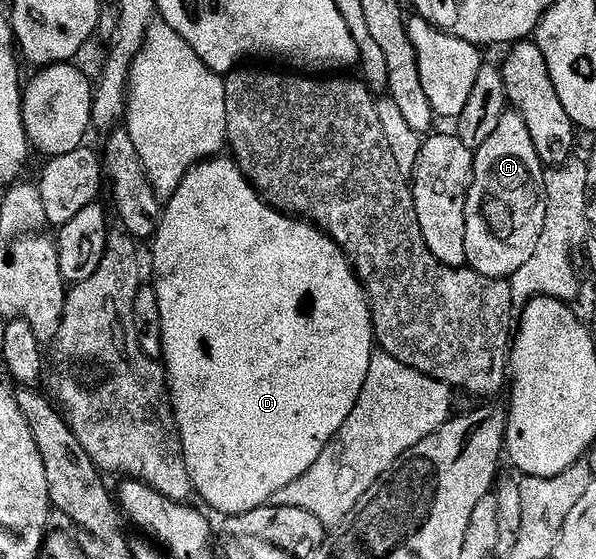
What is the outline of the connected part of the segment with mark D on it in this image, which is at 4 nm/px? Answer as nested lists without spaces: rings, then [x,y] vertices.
[[[211,158],[202,161],[200,164],[194,165],[187,172],[186,177],[180,182],[180,186],[176,190],[176,194],[172,194],[170,200],[165,201],[162,209],[162,219],[158,221],[158,232],[152,238],[154,244],[154,280],[152,286],[156,290],[156,298],[160,302],[160,330],[162,331],[162,354],[161,363],[166,369],[166,382],[168,385],[168,399],[174,417],[174,423],[178,430],[178,437],[182,439],[182,454],[188,474],[194,483],[194,490],[197,499],[202,499],[207,504],[207,509],[215,508],[216,511],[222,512],[223,517],[239,516],[245,512],[251,512],[257,508],[270,504],[272,494],[276,494],[276,490],[284,490],[284,486],[288,486],[292,482],[296,482],[296,478],[300,478],[310,467],[312,462],[316,462],[316,458],[320,458],[320,454],[326,449],[327,444],[333,440],[334,435],[344,426],[344,422],[348,418],[348,414],[352,414],[352,410],[356,406],[356,402],[360,398],[360,390],[364,390],[364,382],[368,378],[368,366],[370,359],[374,357],[376,351],[376,341],[374,339],[374,323],[370,317],[370,303],[366,300],[366,290],[358,281],[357,274],[354,273],[350,266],[350,261],[340,250],[340,246],[332,237],[327,236],[321,228],[308,220],[287,216],[285,212],[278,212],[262,199],[257,190],[246,181],[246,175],[238,169],[238,165],[233,159]]]

